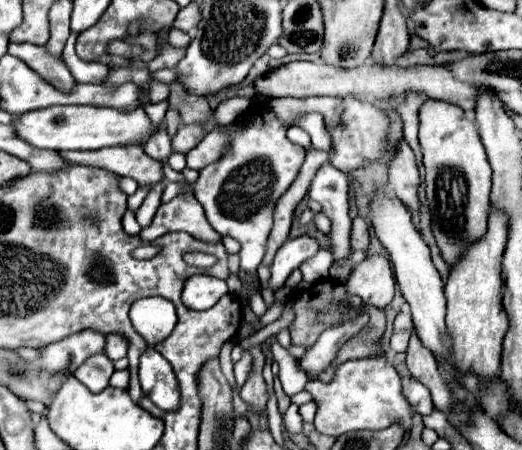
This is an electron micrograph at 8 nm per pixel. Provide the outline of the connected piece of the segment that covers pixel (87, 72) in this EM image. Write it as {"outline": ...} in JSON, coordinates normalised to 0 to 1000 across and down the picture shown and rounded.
{"outline":[[[138,76],[123,102],[123,116],[119,116],[119,133],[126,138],[134,164],[142,169],[142,178],[149,187],[165,187],[165,182],[176,182],[176,187],[192,187],[207,160],[203,160],[203,147],[199,142],[172,142],[172,138],[161,138],[146,124],[142,116],[142,93],[146,93],[146,76]]]}

